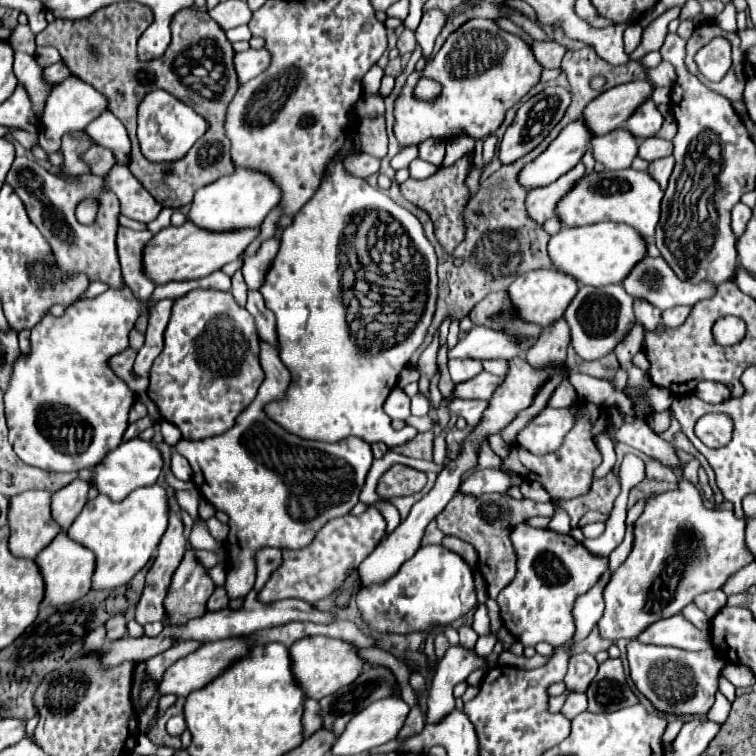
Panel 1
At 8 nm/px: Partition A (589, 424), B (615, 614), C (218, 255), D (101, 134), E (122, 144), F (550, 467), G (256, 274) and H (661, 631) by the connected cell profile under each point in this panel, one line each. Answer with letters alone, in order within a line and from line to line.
A F
B
C
D E
G
H

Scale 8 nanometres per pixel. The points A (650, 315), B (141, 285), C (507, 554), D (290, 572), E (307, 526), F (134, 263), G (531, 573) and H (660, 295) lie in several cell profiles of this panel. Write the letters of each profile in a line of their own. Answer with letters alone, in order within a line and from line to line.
A
B F
C
D
E
G
H

